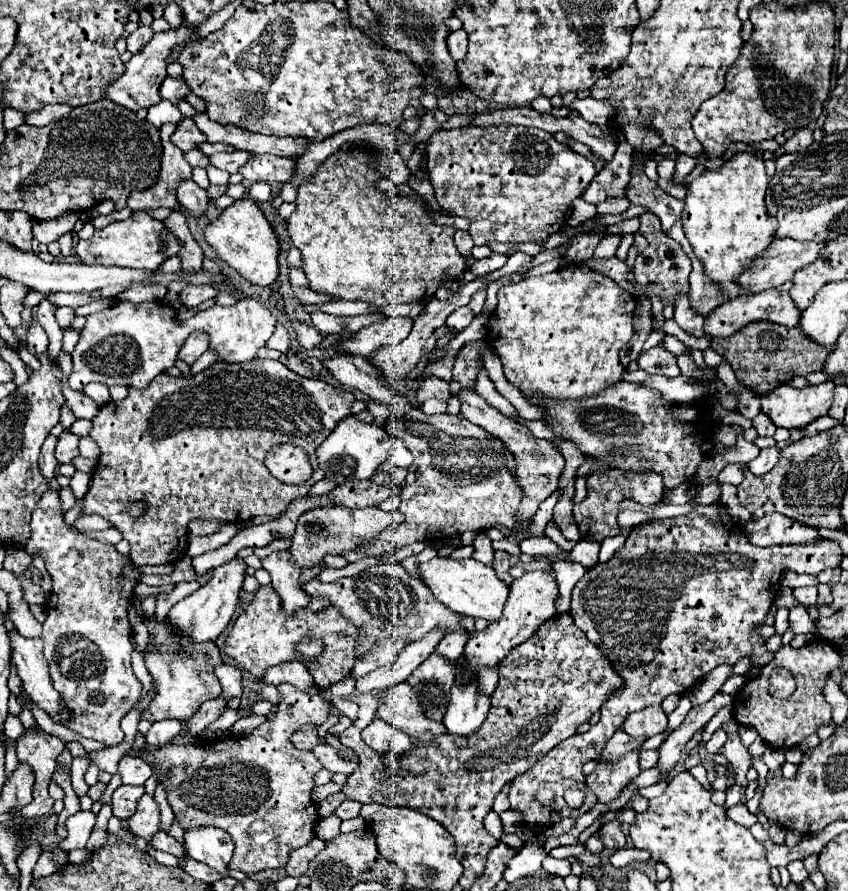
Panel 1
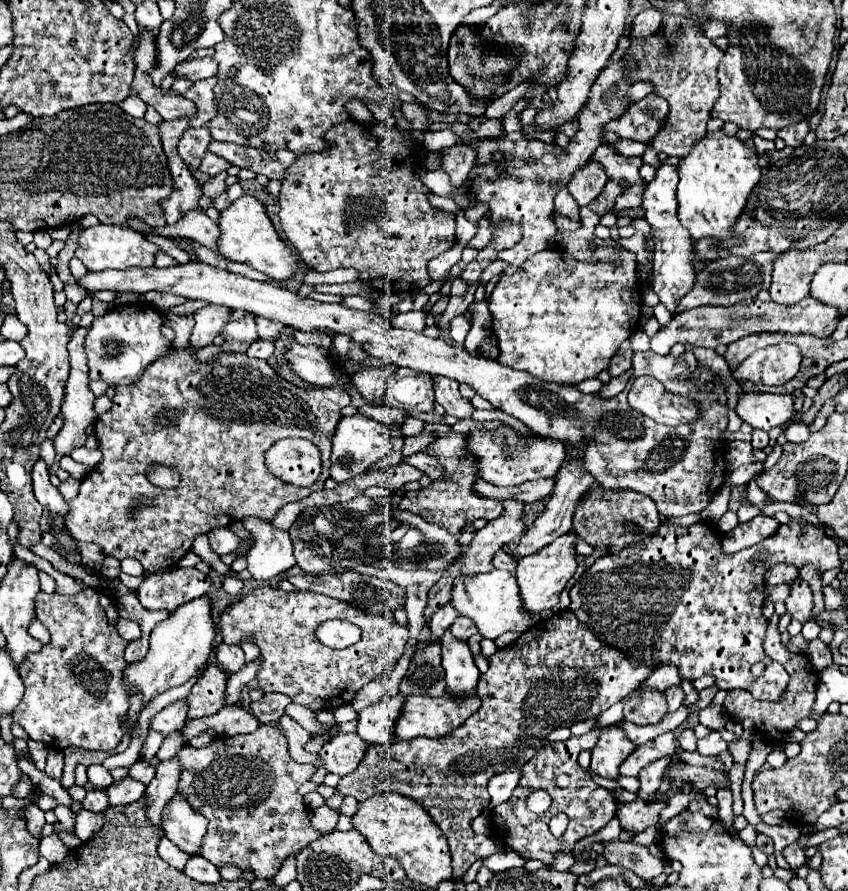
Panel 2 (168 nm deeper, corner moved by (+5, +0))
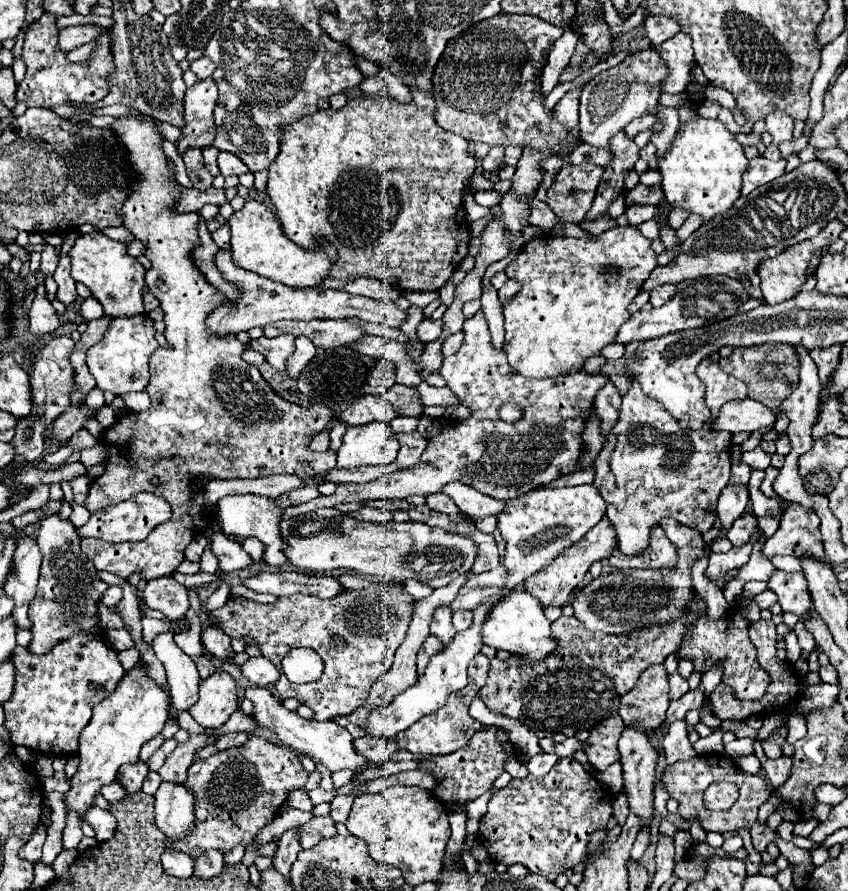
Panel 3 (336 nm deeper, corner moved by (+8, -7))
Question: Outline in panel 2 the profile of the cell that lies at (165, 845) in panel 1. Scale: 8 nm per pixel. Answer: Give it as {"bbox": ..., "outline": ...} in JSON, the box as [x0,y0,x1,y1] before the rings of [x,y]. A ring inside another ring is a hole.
{"bbox":[159,837,191,871],"outline":[[[163,837],[159,841],[159,855],[163,861],[167,861],[171,867],[175,867],[179,871],[183,871],[187,859],[191,857],[189,853],[183,853],[177,845],[171,845],[171,841],[167,841],[167,837]]]}

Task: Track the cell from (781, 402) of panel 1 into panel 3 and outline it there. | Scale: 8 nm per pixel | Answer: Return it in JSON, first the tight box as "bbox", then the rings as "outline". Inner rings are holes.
{"bbox":[714,398,776,434],"outline":[[[744,398],[744,400],[732,400],[724,404],[718,418],[714,420],[714,430],[726,430],[730,434],[736,432],[756,432],[766,426],[774,426],[776,414],[760,404],[758,400]]]}

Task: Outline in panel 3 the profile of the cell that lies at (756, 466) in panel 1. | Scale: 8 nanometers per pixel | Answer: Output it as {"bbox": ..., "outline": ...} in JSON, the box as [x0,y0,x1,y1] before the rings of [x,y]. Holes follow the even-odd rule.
{"bbox":[718,484,750,534],"outline":[[[728,484],[720,498],[718,498],[718,520],[722,524],[722,534],[726,534],[726,530],[732,526],[732,522],[742,516],[746,504],[750,500],[748,494],[748,486],[746,484]]]}

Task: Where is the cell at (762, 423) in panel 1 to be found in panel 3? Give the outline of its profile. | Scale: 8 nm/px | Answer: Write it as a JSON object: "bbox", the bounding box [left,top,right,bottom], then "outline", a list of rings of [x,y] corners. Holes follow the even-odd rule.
{"bbox":[742,446,770,470],"outline":[[[758,446],[750,452],[744,452],[742,454],[742,460],[750,466],[750,468],[760,468],[760,470],[766,470],[770,466],[770,456]]]}

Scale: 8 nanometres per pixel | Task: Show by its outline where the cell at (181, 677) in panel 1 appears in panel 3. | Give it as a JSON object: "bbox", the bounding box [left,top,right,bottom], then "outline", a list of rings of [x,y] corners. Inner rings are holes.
{"bbox":[188,672,238,728],"outline":[[[214,672],[206,680],[202,680],[200,698],[188,712],[198,724],[206,728],[218,728],[230,718],[236,708],[238,698],[234,678],[228,672]]]}

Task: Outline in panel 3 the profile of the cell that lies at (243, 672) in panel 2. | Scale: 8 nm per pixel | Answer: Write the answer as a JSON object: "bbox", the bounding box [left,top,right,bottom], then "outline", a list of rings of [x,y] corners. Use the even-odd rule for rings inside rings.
{"bbox":[240,656,278,686],"outline":[[[264,656],[248,658],[248,662],[244,662],[240,666],[240,670],[242,670],[242,676],[248,680],[250,686],[270,686],[278,680],[276,666]]]}

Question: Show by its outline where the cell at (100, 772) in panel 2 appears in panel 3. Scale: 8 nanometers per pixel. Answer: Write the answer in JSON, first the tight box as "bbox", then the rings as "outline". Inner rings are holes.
{"bbox":[100,782,126,802],"outline":[[[116,782],[110,784],[110,786],[104,786],[100,792],[102,792],[102,796],[104,796],[108,802],[118,802],[118,800],[122,800],[122,796],[126,794],[126,792],[122,790],[122,786],[116,784]]]}

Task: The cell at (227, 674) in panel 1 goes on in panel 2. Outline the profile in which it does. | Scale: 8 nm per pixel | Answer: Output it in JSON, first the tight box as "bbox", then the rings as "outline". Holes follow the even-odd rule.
{"bbox":[215,643,245,673],"outline":[[[221,643],[215,651],[217,651],[219,663],[223,665],[223,669],[227,673],[237,673],[245,665],[245,653],[243,653],[243,649],[239,645]]]}

